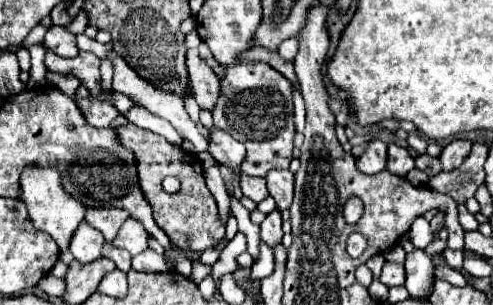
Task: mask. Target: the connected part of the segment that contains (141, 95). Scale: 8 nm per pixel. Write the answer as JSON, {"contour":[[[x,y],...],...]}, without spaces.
{"contour":[[[115,56],[115,58],[113,58],[113,82],[111,82],[111,88],[113,88],[113,92],[119,92],[119,94],[125,94],[125,96],[133,98],[137,104],[141,104],[143,108],[147,108],[151,114],[169,120],[169,122],[173,124],[173,128],[181,134],[181,138],[191,140],[191,142],[195,144],[195,152],[197,152],[197,154],[207,150],[207,142],[203,140],[203,136],[199,134],[197,126],[189,120],[189,116],[187,116],[187,112],[185,112],[185,108],[183,108],[183,98],[181,98],[177,92],[165,90],[165,88],[161,88],[161,86],[157,86],[157,84],[145,80],[143,76],[139,76],[133,68],[129,68],[129,64],[127,64],[121,56]]]}

